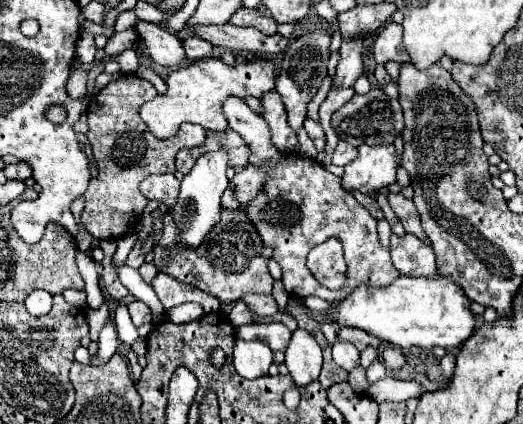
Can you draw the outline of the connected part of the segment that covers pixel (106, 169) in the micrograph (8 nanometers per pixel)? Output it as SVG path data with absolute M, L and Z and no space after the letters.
M122 85L122 91L106 91L104 87L88 105L88 141L100 173L90 181L90 187L84 193L86 207L80 221L96 239L120 239L130 233L146 205L146 199L142 199L138 189L140 181L154 173L174 173L174 159L178 151L200 147L200 143L206 139L206 130L191 123L182 124L176 137L156 139L138 117L138 107L142 103L144 101L134 101L132 85Z

